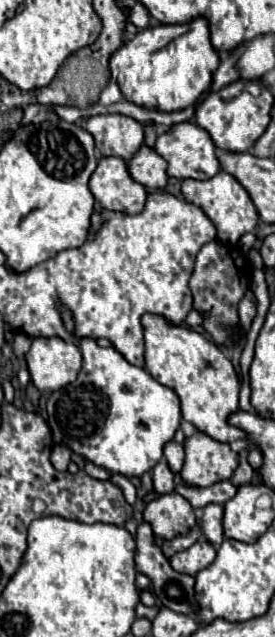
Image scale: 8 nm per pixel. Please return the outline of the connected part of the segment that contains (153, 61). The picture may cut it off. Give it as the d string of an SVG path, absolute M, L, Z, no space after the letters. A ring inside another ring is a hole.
M204 19L186 25L146 27L110 57L112 79L118 83L124 99L164 113L194 105L200 95L210 89L218 65L220 57L210 45L210 31Z

